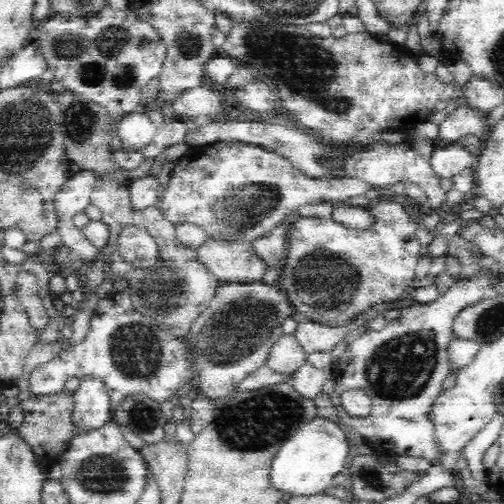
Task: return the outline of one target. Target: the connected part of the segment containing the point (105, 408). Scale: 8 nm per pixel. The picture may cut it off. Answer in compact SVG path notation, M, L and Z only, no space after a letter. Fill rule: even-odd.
M96 375L80 379L80 386L74 392L73 400L73 421L76 427L91 431L113 416L110 391L104 380Z

